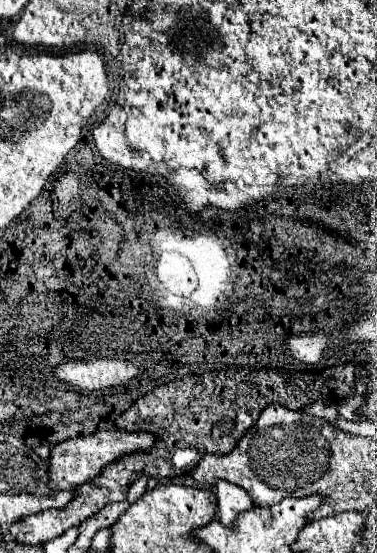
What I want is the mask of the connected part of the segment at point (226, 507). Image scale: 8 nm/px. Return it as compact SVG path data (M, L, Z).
M216 481L216 489L214 491L218 493L218 513L224 513L222 523L226 527L232 527L236 517L242 511L254 507L250 503L250 497L246 495L246 491L242 491L240 487L236 487L236 485L228 483L228 481Z

